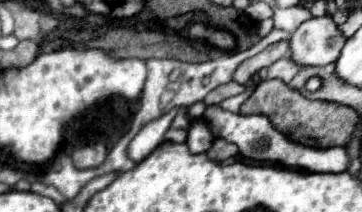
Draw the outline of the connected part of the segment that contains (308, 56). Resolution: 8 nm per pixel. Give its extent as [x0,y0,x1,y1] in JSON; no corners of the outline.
[290,16,346,66]

